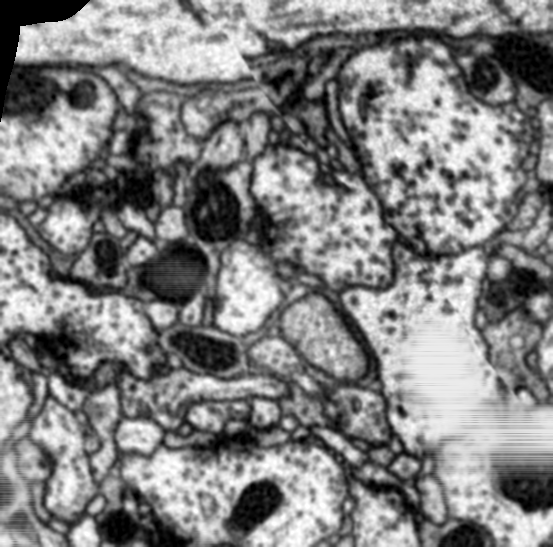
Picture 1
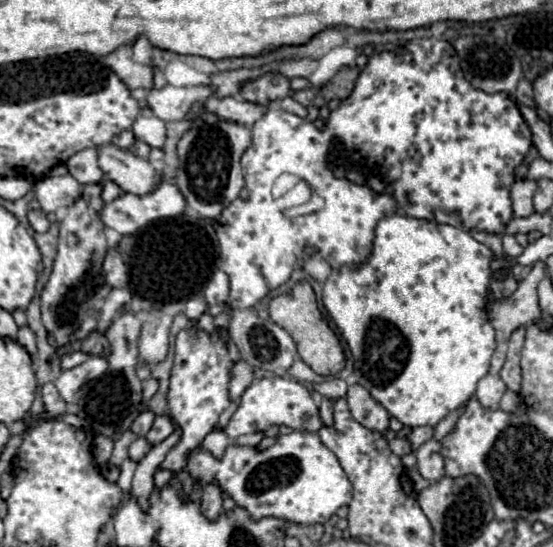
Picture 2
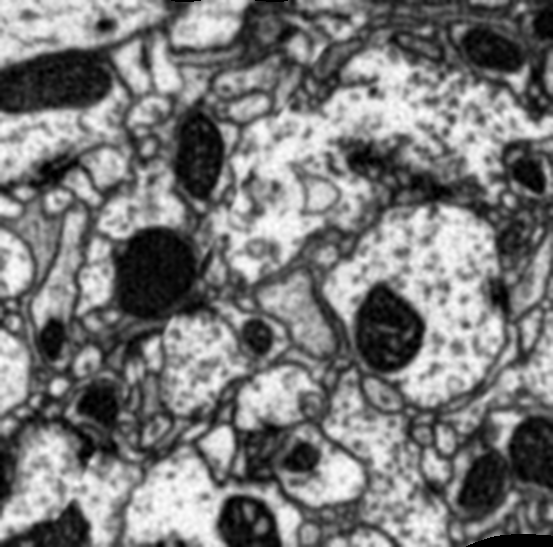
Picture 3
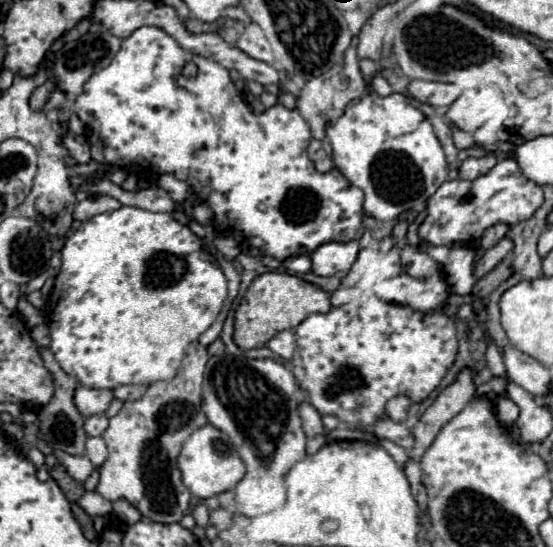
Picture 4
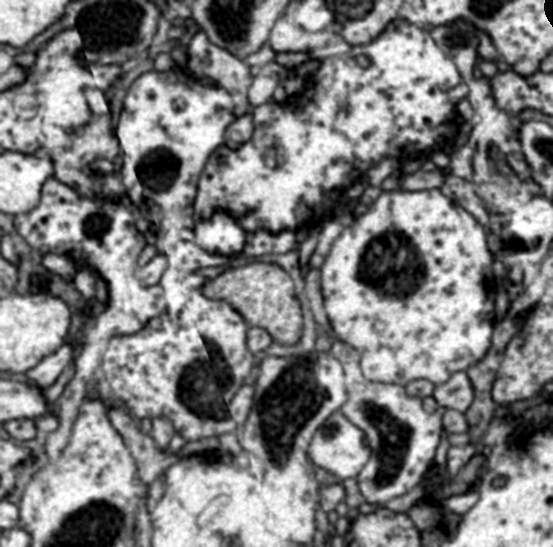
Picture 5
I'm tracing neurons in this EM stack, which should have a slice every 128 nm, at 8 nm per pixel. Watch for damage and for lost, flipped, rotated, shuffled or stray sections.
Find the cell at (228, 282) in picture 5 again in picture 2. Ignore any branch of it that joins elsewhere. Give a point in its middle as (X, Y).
(317, 344)

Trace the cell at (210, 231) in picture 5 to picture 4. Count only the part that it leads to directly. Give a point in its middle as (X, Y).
(329, 259)

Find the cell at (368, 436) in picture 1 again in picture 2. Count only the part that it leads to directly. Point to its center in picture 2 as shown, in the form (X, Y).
(365, 409)

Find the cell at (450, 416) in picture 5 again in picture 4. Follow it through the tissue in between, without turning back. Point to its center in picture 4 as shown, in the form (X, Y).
(93, 426)

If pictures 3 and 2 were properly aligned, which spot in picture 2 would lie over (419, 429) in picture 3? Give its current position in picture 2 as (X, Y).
(409, 441)

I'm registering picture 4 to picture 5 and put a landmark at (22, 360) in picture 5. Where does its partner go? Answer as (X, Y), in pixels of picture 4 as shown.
(541, 346)

